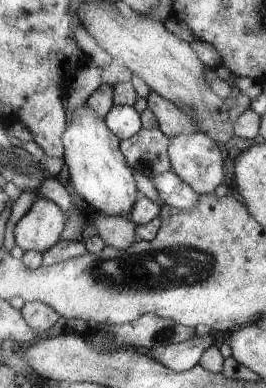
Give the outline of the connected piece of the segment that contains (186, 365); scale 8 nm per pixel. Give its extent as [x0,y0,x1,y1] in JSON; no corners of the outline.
[153,333,213,372]

